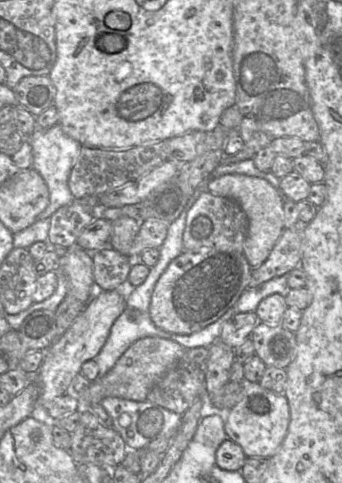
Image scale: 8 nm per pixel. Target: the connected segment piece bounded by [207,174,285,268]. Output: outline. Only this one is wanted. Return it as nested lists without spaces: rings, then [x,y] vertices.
[[[228,174],[210,180],[207,190],[216,196],[236,201],[248,218],[248,233],[243,254],[252,268],[261,266],[281,236],[284,227],[283,202],[278,191],[265,179],[240,174]]]

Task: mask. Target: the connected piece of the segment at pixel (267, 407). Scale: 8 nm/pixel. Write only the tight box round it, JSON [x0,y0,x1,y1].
[224,382,290,458]

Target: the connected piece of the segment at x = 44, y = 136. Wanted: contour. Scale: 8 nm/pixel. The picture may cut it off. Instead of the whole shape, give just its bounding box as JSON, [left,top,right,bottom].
[30,125,82,219]

